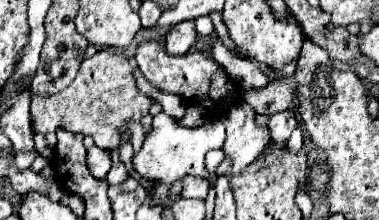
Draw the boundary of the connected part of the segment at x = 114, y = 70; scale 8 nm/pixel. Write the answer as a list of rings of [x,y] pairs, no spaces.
[[[102,48],[92,58],[80,64],[80,70],[70,86],[52,96],[32,96],[30,114],[32,126],[40,134],[54,132],[56,128],[66,128],[84,136],[90,134],[98,148],[118,150],[124,140],[130,138],[130,126],[134,122],[140,122],[148,114],[150,104],[152,98],[144,96],[136,88],[136,80],[128,60],[112,48]]]

